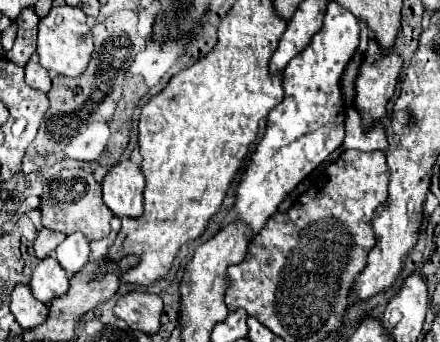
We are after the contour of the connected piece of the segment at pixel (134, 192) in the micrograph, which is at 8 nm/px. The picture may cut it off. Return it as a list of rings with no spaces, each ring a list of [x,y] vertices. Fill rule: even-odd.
[[[121,161],[103,179],[103,201],[115,217],[143,215],[145,177],[131,161]]]

